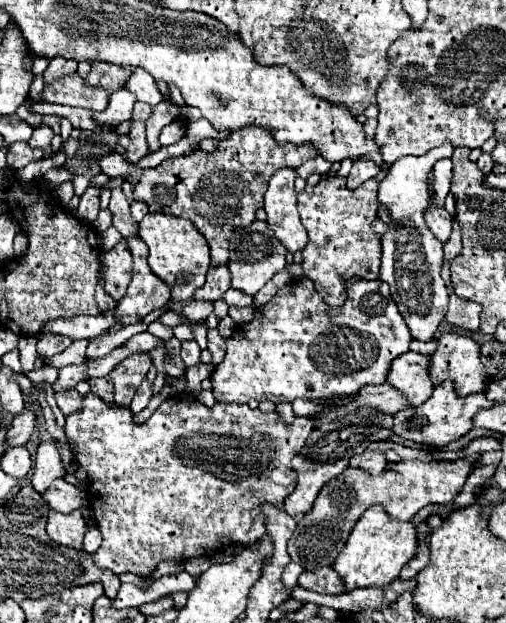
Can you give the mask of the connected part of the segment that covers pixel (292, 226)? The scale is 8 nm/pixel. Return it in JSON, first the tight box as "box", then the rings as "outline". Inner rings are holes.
{"box":[264,170,308,252],"outline":[[[278,170],[276,174],[272,174],[268,190],[264,194],[264,210],[268,214],[268,224],[274,230],[276,238],[290,252],[302,250],[308,242],[306,228],[302,226],[296,208],[294,180],[296,170]]]}

